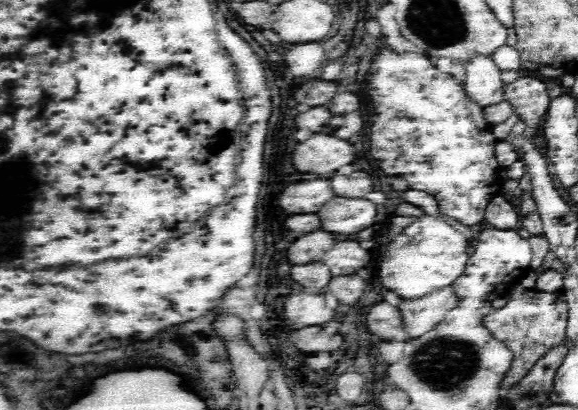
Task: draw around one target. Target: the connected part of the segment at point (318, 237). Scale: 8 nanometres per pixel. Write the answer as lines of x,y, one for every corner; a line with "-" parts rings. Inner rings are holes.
315,230
311,234
305,234
301,238
297,238
291,246
289,246
289,260
293,264
307,264
307,262
317,262
321,260
321,256
325,252
331,250
331,246
335,244
333,236
323,232
323,230

